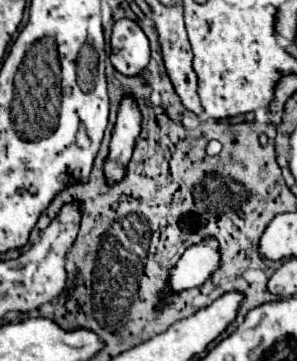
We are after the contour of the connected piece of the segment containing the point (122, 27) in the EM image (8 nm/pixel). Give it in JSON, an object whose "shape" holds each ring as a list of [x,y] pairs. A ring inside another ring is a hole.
{"shape":[[[120,19],[114,23],[110,45],[110,61],[116,67],[116,71],[124,75],[140,73],[150,61],[148,37],[144,35],[142,27],[132,19]]]}

